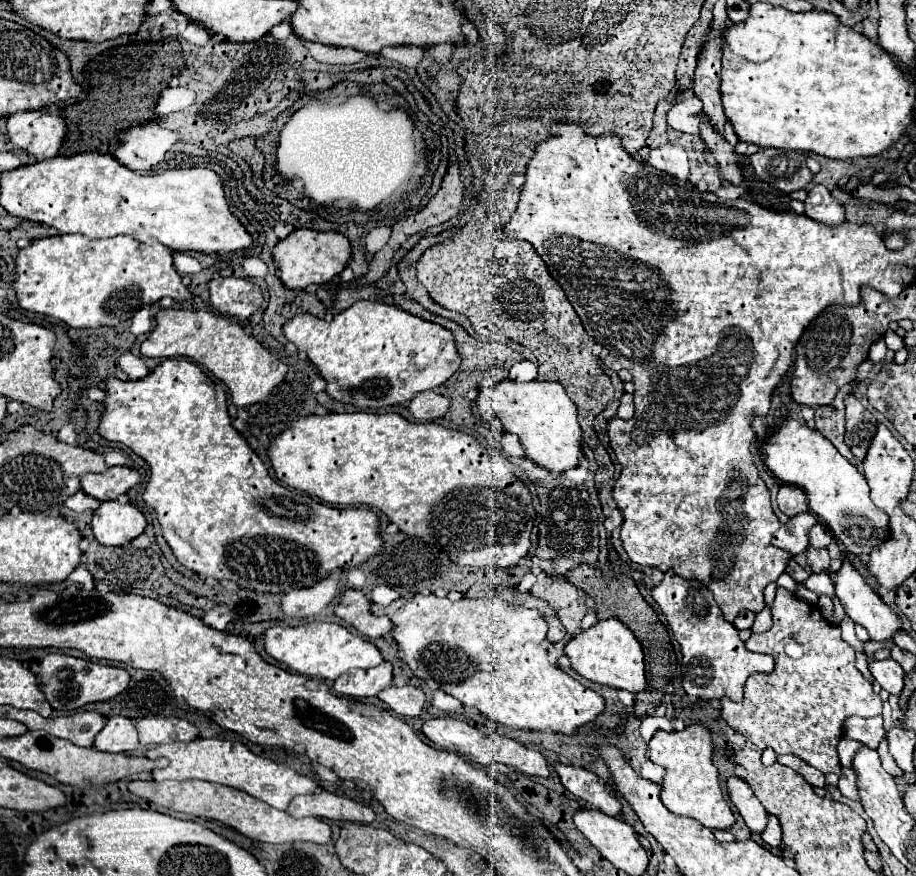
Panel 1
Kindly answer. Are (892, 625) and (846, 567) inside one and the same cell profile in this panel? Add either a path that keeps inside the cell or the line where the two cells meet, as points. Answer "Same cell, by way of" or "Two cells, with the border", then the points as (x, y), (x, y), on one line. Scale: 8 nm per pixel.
Same cell, by way of (875, 622), (850, 601)

